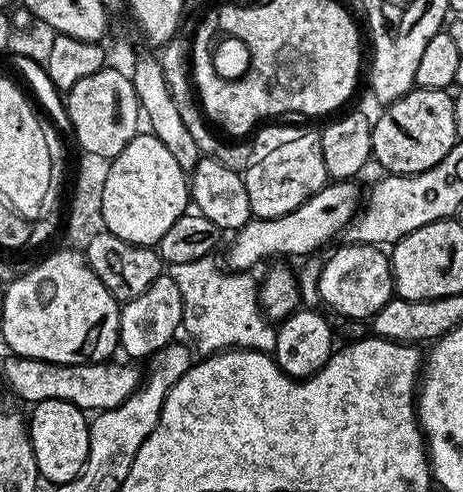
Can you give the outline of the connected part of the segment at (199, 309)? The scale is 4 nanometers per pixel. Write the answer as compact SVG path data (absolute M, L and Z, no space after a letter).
M212 255L190 263L169 266L167 276L178 285L180 296L183 298L183 316L181 327L192 340L194 351L200 357L209 357L227 349L244 349L263 351L271 354L277 343L277 329L268 322L261 309L260 283L254 273L244 271L230 271L222 269L214 261Z

